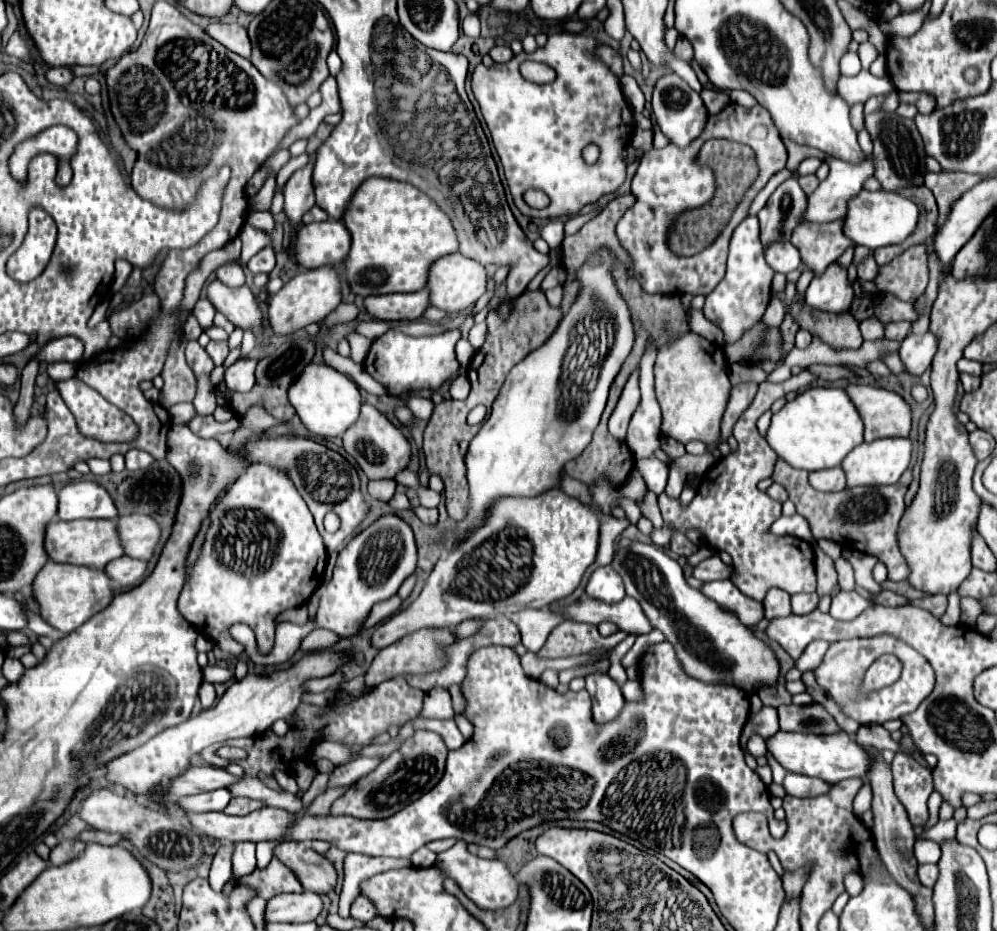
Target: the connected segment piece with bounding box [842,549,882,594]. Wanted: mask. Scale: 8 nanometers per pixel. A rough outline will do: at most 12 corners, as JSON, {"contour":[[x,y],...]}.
{"contour":[[853,551],[842,554],[854,569],[856,583],[872,594],[882,588],[872,577],[878,559],[864,554],[856,558]]}

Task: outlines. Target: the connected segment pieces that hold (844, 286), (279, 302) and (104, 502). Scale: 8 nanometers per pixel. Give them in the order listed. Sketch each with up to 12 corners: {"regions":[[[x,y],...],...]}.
{"regions":[[[837,261],[807,287],[807,303],[847,311],[855,299]],[[333,267],[295,275],[271,295],[277,337],[319,323],[341,303]],[[93,481],[59,491],[57,517],[115,519],[109,493]]]}

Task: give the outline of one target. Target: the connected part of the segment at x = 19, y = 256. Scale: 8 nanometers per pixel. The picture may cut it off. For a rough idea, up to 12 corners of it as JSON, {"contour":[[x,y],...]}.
{"contour":[[33,209],[21,247],[9,257],[7,273],[31,281],[45,269],[57,227]]}

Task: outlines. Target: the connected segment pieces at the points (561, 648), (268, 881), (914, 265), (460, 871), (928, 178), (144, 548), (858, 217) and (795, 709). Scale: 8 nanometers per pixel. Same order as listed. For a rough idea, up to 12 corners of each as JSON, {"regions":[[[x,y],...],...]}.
{"regions":[[[567,621],[551,629],[539,655],[565,657],[615,647],[625,637]],[[277,857],[255,867],[237,885],[253,887],[267,901],[301,893],[303,885]],[[925,245],[879,267],[879,293],[917,299],[925,291]],[[457,841],[435,859],[479,909],[507,909],[517,881],[505,863]],[[927,173],[941,211],[937,231],[951,205],[981,181],[967,173]],[[149,515],[119,517],[125,555],[147,561],[159,541]],[[893,191],[849,201],[845,235],[869,249],[901,243],[919,207]],[[819,705],[777,707],[781,731],[837,733]]]}

